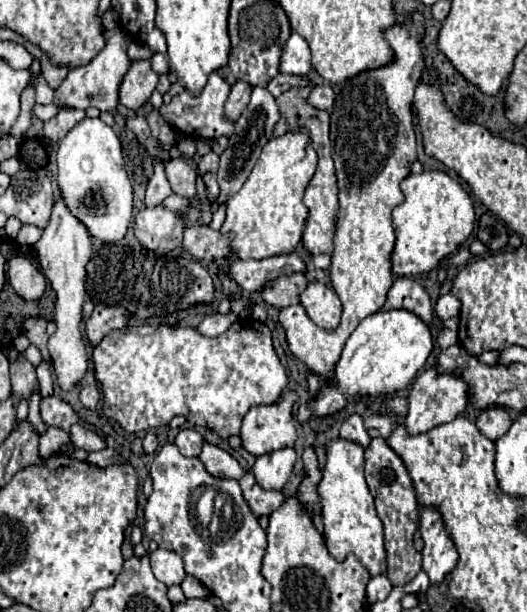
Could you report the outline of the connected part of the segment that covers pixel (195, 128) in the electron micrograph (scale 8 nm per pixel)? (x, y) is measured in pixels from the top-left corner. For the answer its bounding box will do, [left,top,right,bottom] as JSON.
[142,73,233,139]

